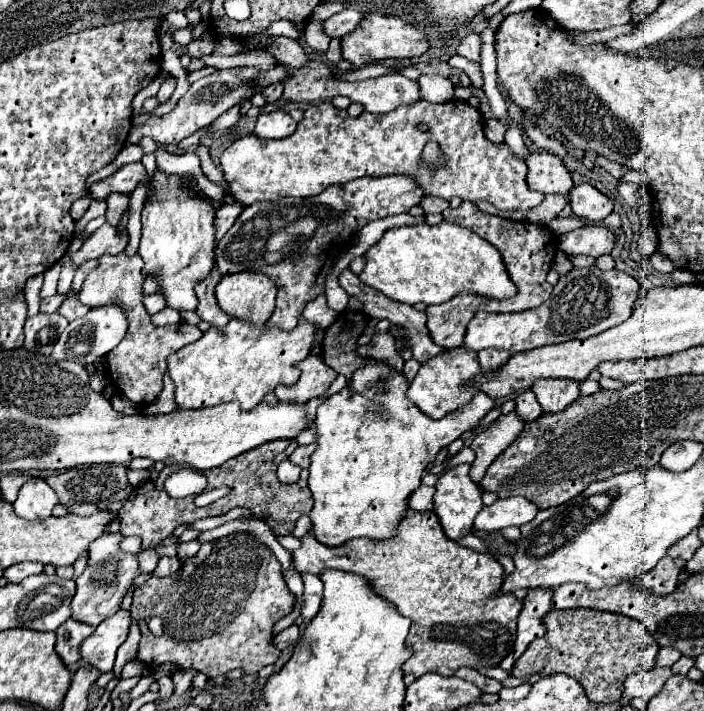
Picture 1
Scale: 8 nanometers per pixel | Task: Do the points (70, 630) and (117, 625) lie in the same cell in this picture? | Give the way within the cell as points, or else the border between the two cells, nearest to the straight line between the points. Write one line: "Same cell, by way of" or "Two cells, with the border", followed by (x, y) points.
Two cells, with the border (81, 659), (79, 647), (81, 646), (81, 643), (85, 639), (87, 639), (87, 637), (90, 637), (95, 632), (96, 628)

